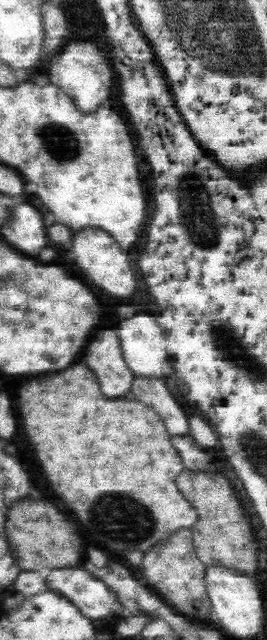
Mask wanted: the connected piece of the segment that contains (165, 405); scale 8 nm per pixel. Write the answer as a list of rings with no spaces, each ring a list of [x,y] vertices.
[[[136,376],[132,384],[133,394],[139,402],[155,408],[171,436],[190,434],[190,424],[181,404],[171,396],[167,384],[160,378]]]

